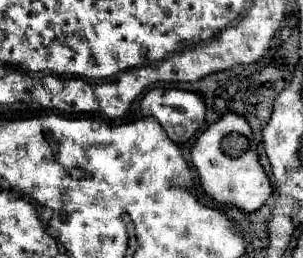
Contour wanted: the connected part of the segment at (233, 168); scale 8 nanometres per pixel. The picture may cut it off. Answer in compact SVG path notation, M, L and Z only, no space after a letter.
M228 112L204 130L192 146L192 164L200 174L204 192L214 200L234 204L244 212L258 210L272 194L272 184L258 162L258 152L252 152L252 142L254 136L246 118L236 112Z

